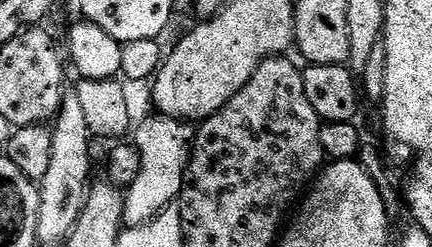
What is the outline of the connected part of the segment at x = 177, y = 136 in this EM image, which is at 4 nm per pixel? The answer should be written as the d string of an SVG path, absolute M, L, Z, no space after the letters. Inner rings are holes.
M153 115L144 117L139 124L137 121L132 128L132 143L140 154L140 174L136 174L136 178L124 192L122 223L126 228L139 228L152 222L181 197L182 187L186 184L195 125L171 116Z

